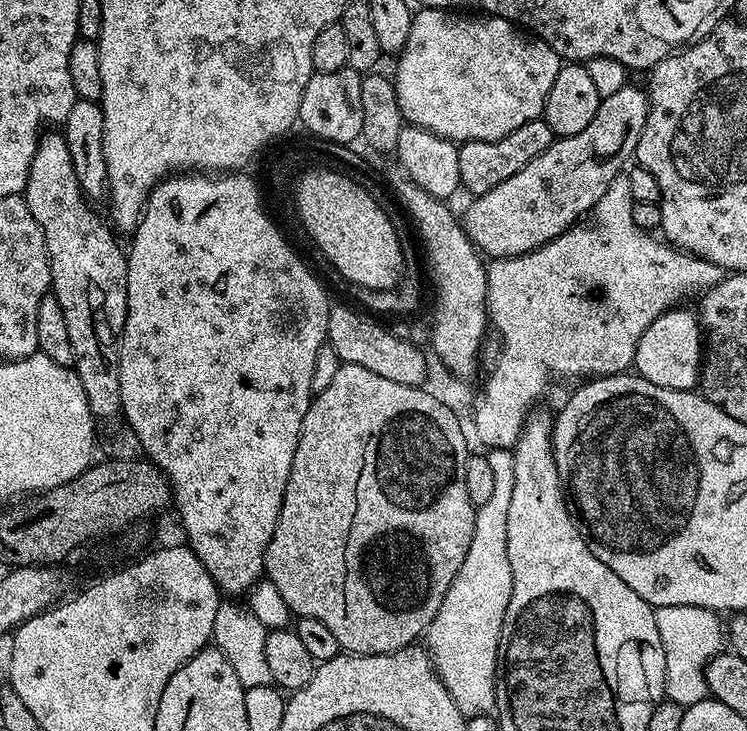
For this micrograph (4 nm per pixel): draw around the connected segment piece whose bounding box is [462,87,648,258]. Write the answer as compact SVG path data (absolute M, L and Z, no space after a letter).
M643 87L620 88L609 96L607 93L601 99L594 122L590 122L586 130L553 139L551 146L542 150L542 154L538 154L534 162L522 166L518 174L506 178L506 182L494 186L494 190L475 197L471 201L472 205L465 210L464 216L462 212L464 232L488 258L521 256L549 244L554 238L558 238L573 227L579 221L576 220L579 216L587 217L595 209L602 194L606 194L606 186L610 186L610 182L614 182L614 178L625 171L626 165L636 155L638 138L642 138L647 117L648 93Z

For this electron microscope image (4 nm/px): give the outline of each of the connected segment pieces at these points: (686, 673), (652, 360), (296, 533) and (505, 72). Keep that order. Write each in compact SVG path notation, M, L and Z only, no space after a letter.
M666 606L655 609L655 613L663 653L666 654L665 697L680 708L707 699L708 686L704 678L704 665L720 655L726 642L719 615L706 607L698 606Z
M684 307L672 308L646 326L646 334L638 338L638 350L634 350L632 363L635 375L646 382L654 382L654 386L666 386L670 390L690 392L700 382L702 329L699 315Z
M341 363L334 378L330 378L330 386L315 393L312 404L306 410L298 450L294 450L294 462L286 482L284 505L264 555L264 570L267 580L278 588L290 612L297 617L318 618L318 622L322 622L322 626L327 626L330 634L338 638L345 653L377 656L415 645L419 641L416 639L427 633L434 614L438 614L438 606L442 606L442 598L450 582L454 582L466 558L466 550L470 550L477 509L477 505L470 502L464 481L470 449L459 418L448 408L451 407L445 401L428 394L424 386L402 386L402 382L390 382L390 378L382 378L382 374L366 370L366 366Z
M426 7L413 15L410 38L406 38L406 46L398 53L397 60L400 61L396 64L394 83L403 119L453 142L506 138L510 130L541 119L550 86L554 86L554 78L558 78L562 66L562 57L546 41L506 18Z

